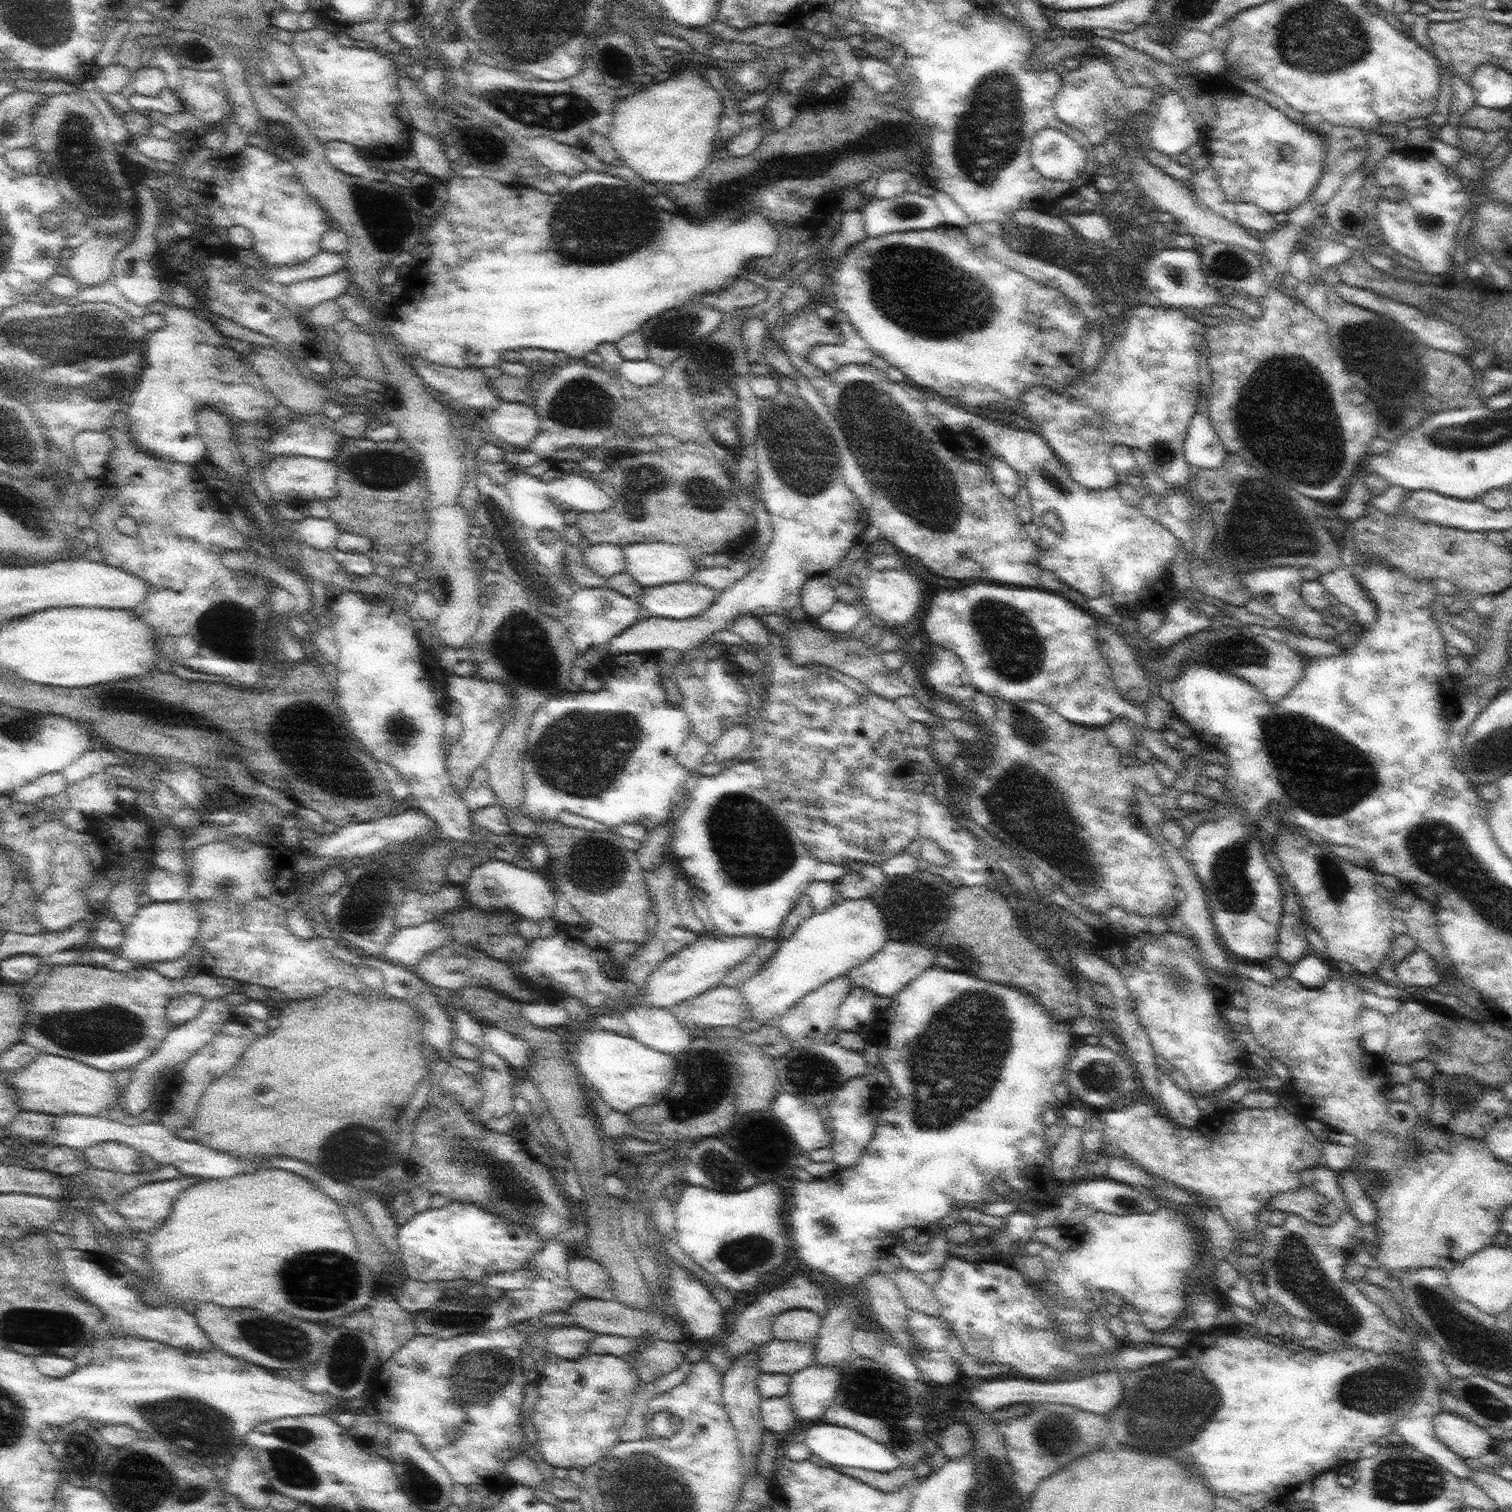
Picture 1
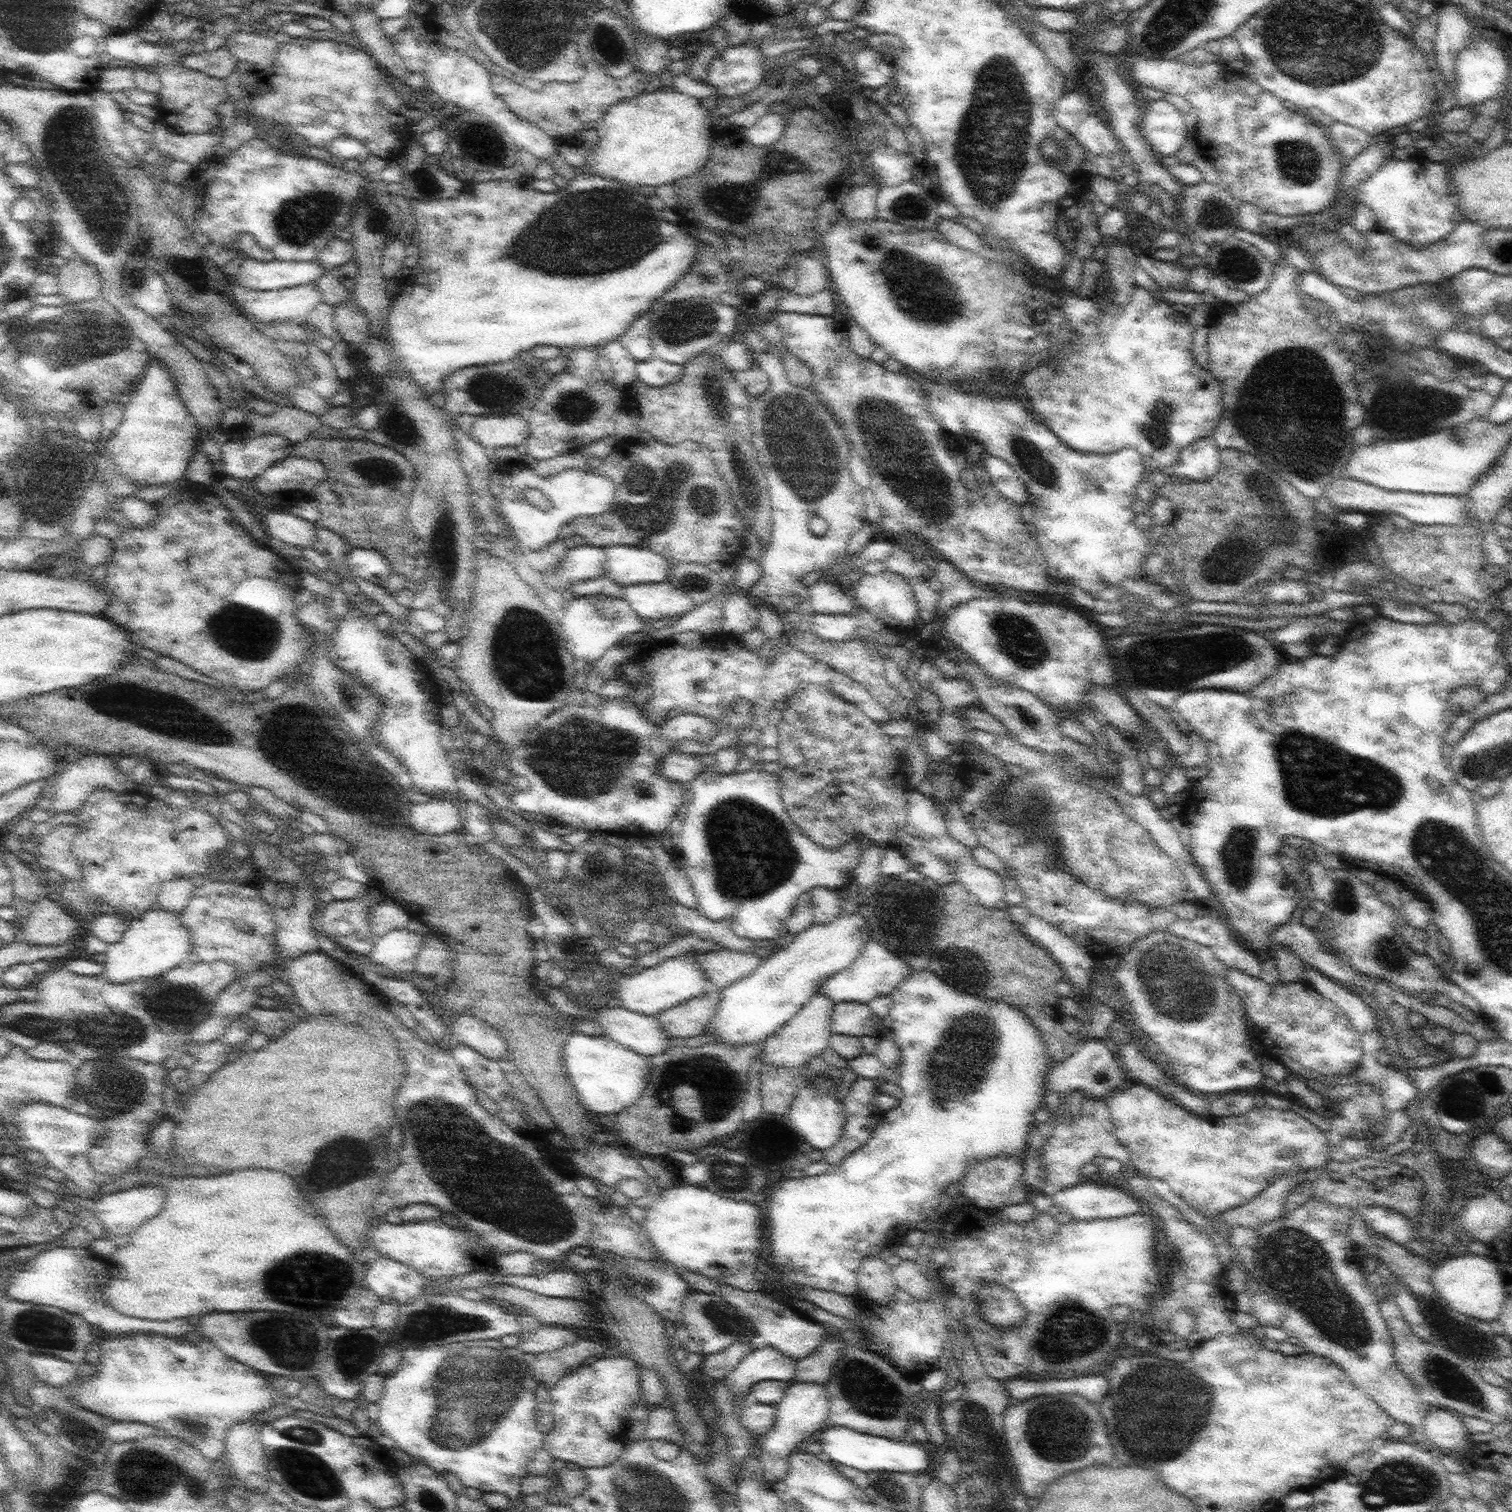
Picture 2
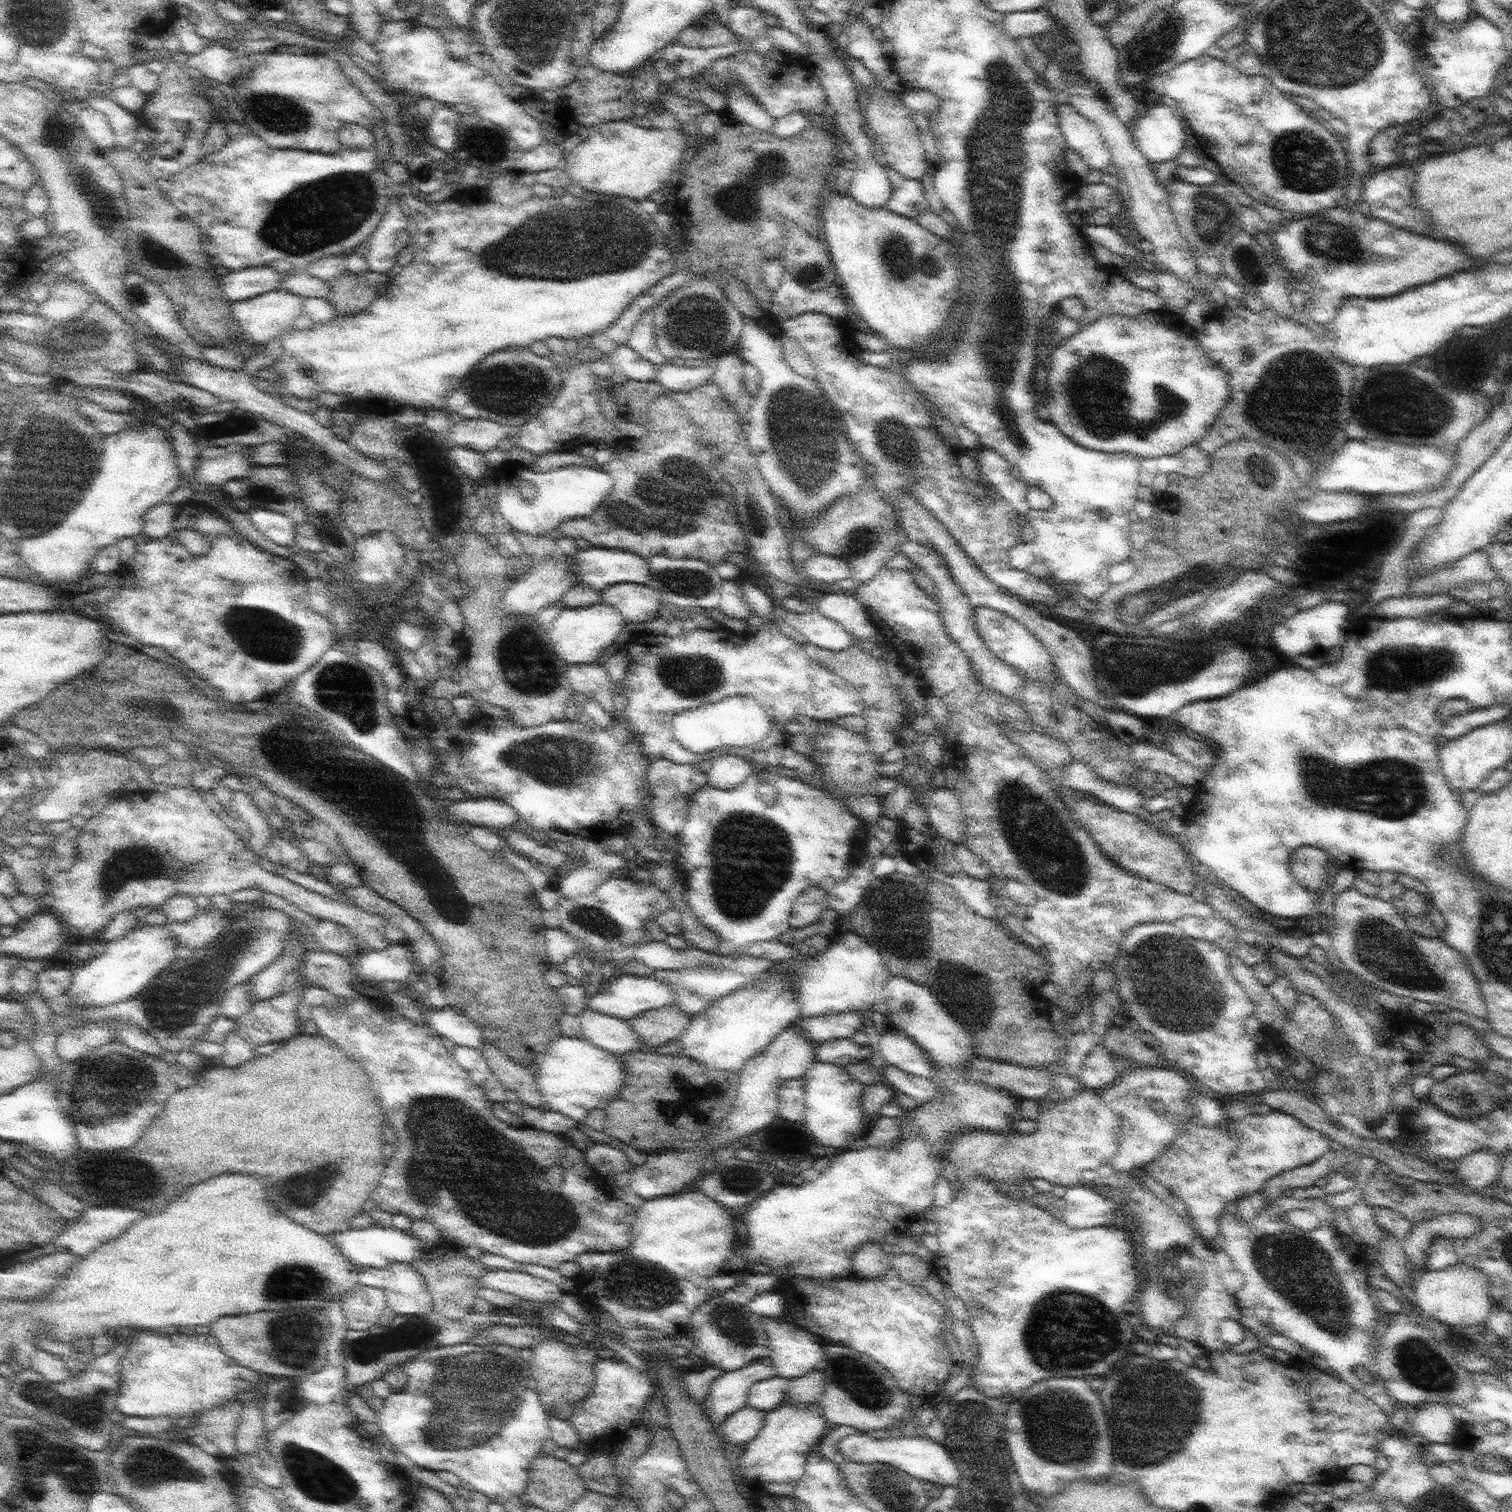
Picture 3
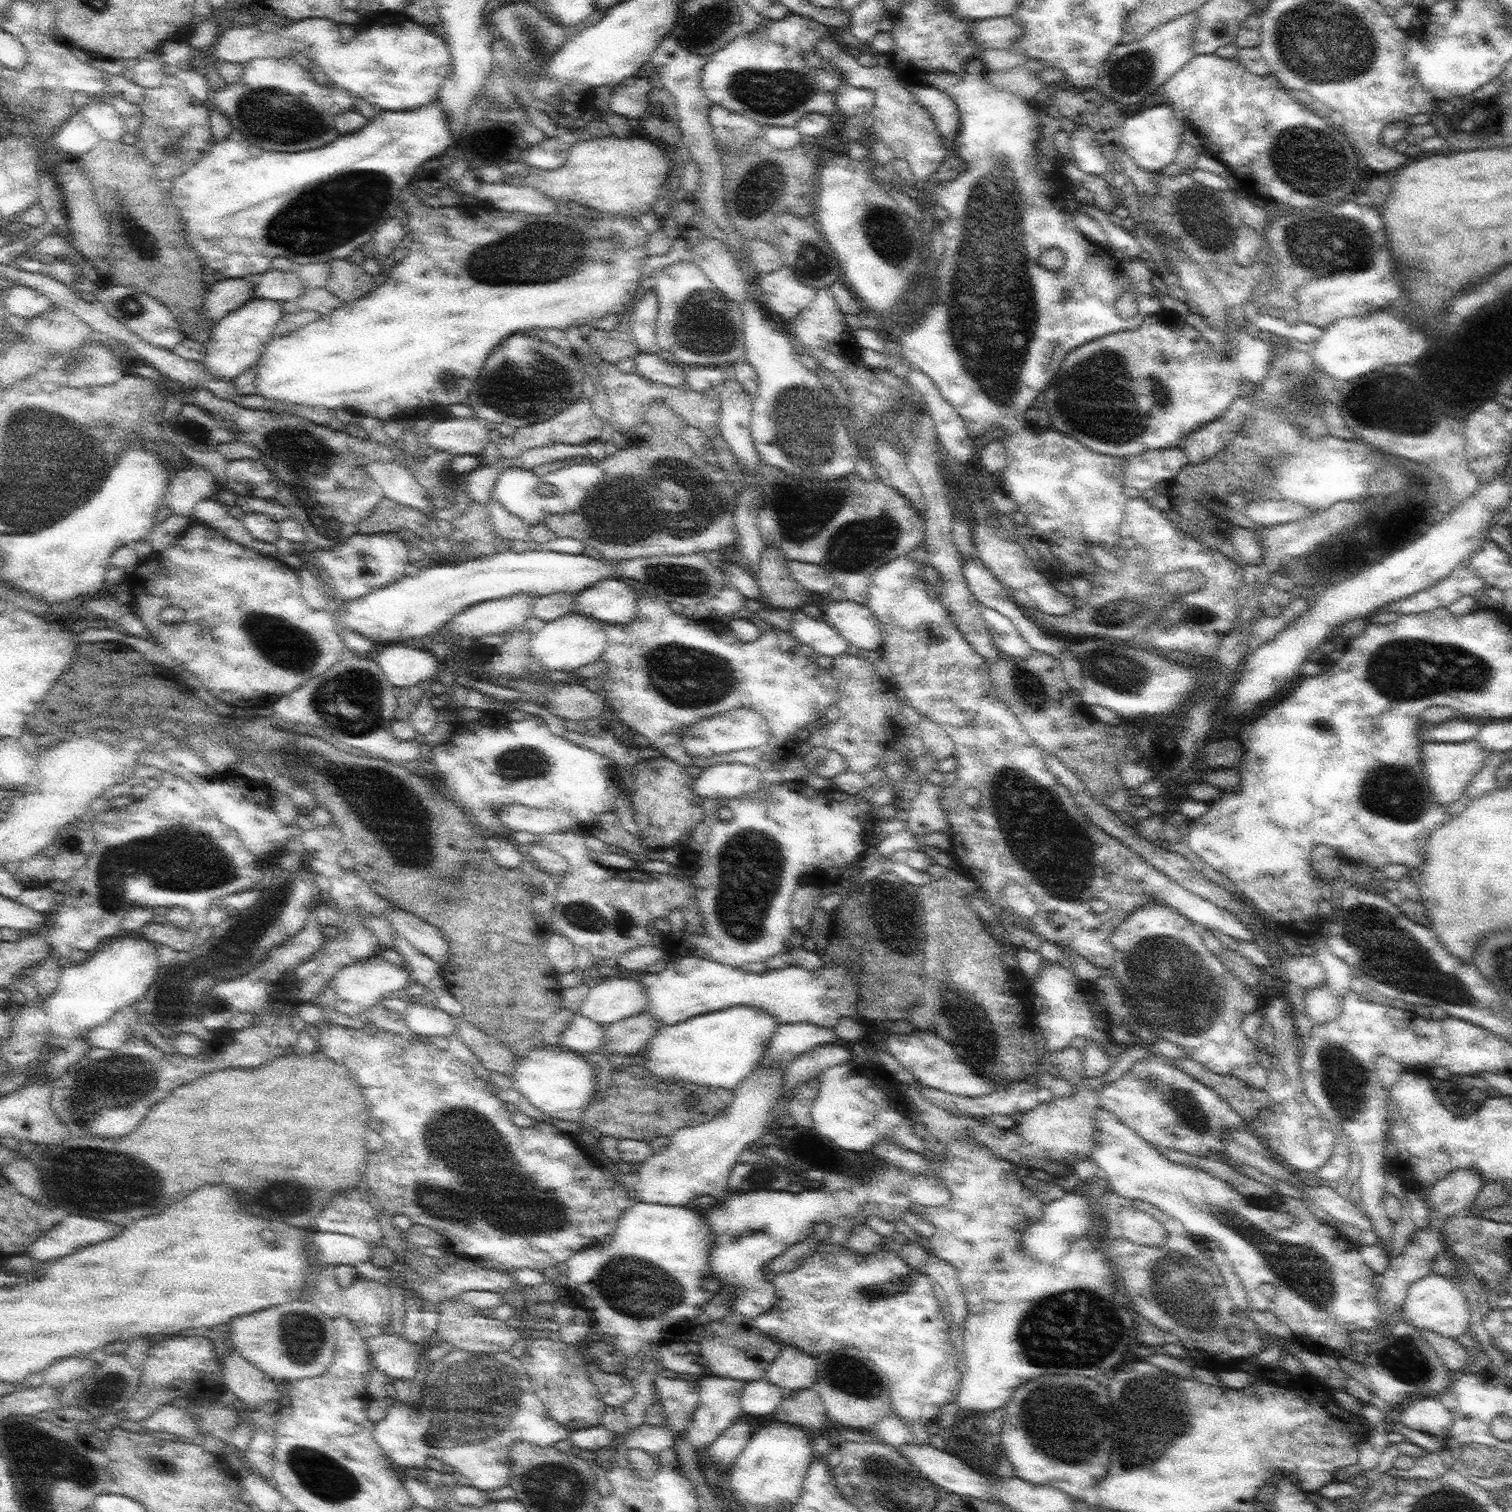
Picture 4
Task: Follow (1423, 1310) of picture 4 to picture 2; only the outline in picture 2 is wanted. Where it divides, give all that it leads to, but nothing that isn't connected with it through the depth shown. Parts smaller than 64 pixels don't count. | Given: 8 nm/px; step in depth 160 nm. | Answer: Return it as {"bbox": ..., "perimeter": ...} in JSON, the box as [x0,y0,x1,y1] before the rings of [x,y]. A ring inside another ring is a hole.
{"bbox":[1431,1254,1510,1322],"perimeter":[[[1466,1254],[1456,1258],[1450,1257],[1436,1265],[1431,1279],[1450,1308],[1486,1322],[1499,1318],[1510,1293],[1505,1286],[1501,1266],[1494,1258],[1491,1259],[1486,1255]]]}

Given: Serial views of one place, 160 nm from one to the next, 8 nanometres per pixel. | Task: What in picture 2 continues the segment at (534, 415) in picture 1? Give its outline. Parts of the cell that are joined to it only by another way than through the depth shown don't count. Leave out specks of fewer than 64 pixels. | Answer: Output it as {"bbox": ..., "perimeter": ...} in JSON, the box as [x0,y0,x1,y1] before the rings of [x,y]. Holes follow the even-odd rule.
{"bbox":[473,414,529,450],"perimeter":[[[489,414],[476,417],[473,436],[488,450],[518,446],[529,437],[529,422],[521,414]]]}

